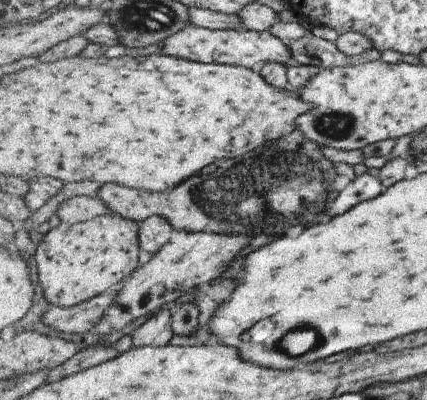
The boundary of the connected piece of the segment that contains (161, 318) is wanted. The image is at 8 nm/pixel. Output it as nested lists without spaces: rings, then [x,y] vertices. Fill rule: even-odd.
[[[163,309],[151,316],[149,320],[135,332],[135,347],[161,347],[167,344],[167,340],[175,338],[173,332],[174,309]]]

